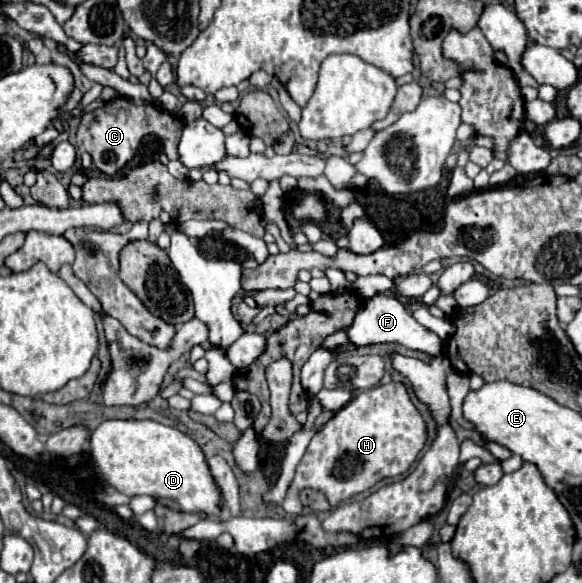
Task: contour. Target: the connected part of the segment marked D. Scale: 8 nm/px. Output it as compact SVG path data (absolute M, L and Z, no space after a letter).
M105 420L93 430L89 446L99 472L119 492L127 496L147 494L163 506L169 504L169 508L189 514L221 516L221 492L211 476L205 454L181 430L155 420Z

